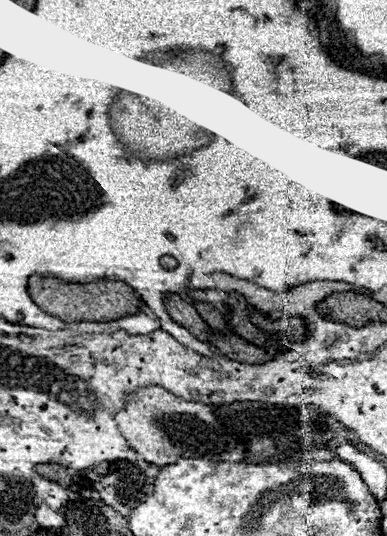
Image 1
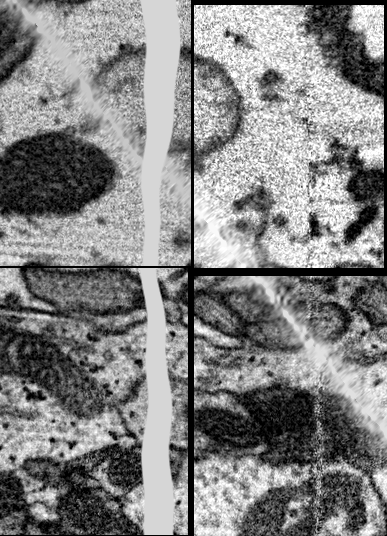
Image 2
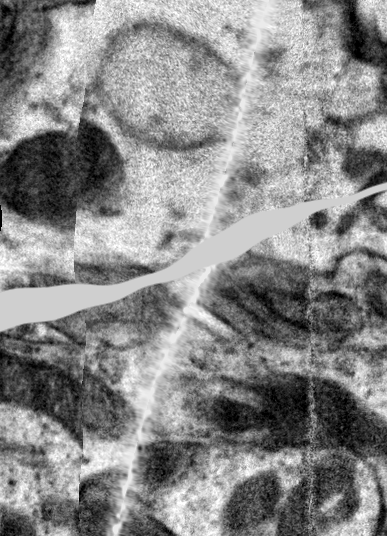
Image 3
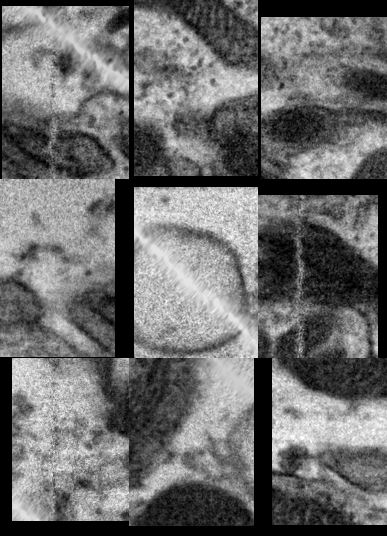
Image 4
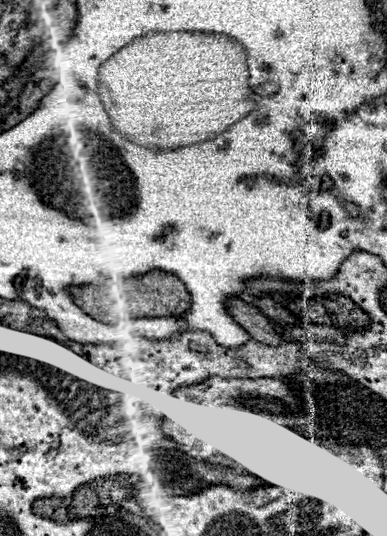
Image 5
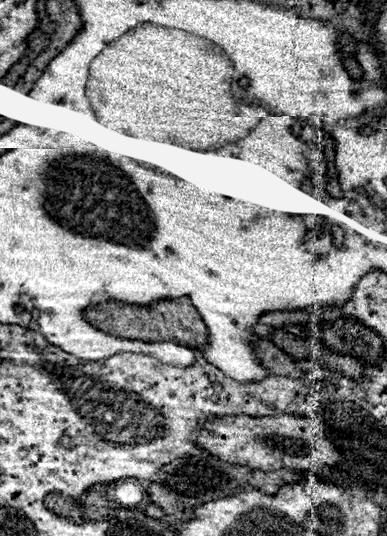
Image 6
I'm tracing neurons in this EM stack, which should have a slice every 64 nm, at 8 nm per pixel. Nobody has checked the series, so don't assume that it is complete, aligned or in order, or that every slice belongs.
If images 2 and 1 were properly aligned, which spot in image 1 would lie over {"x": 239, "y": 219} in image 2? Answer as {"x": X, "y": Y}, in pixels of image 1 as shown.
{"x": 220, "y": 231}

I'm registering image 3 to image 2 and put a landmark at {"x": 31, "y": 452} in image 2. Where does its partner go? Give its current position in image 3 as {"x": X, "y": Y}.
{"x": 45, "y": 488}

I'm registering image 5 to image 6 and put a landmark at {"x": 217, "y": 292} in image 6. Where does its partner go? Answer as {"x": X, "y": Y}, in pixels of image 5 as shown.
{"x": 213, "y": 261}

